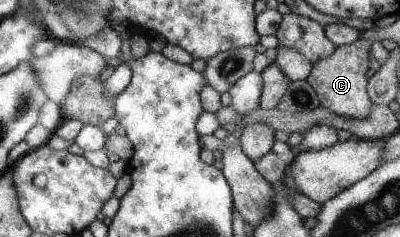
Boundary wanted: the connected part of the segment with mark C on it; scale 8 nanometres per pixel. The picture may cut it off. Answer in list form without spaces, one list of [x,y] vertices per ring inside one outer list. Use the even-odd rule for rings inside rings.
[[[360,38],[350,45],[341,45],[329,58],[313,64],[306,81],[319,95],[320,104],[327,110],[345,118],[366,119],[371,117],[372,102],[367,92],[368,79],[365,74],[369,68],[371,44],[374,41]]]

